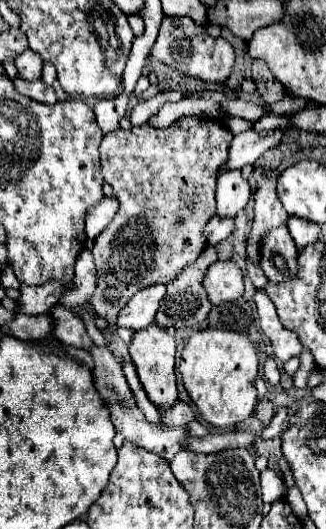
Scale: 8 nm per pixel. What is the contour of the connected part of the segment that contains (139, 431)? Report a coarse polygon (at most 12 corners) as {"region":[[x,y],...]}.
{"region":[[92,345],[94,387],[126,441],[172,461],[188,431],[146,421],[108,347]]}

